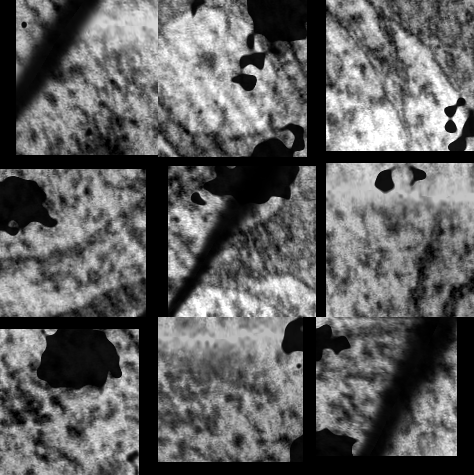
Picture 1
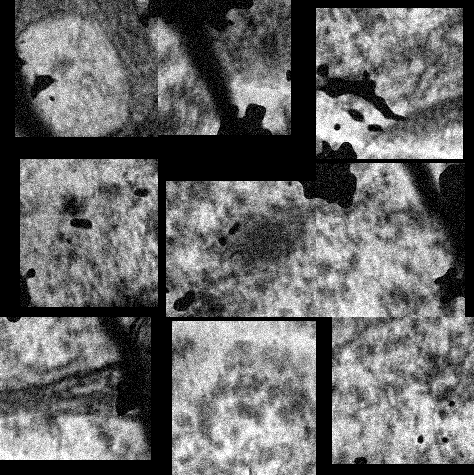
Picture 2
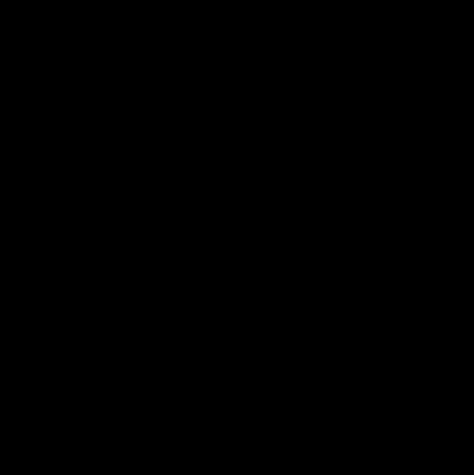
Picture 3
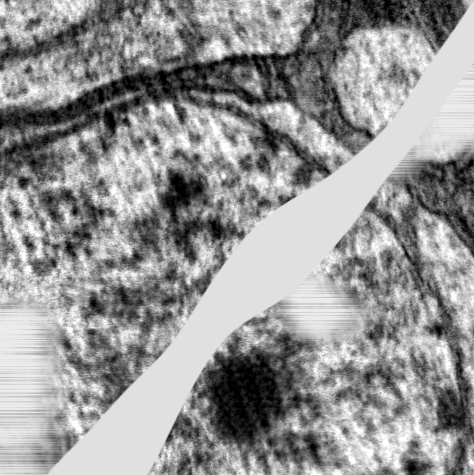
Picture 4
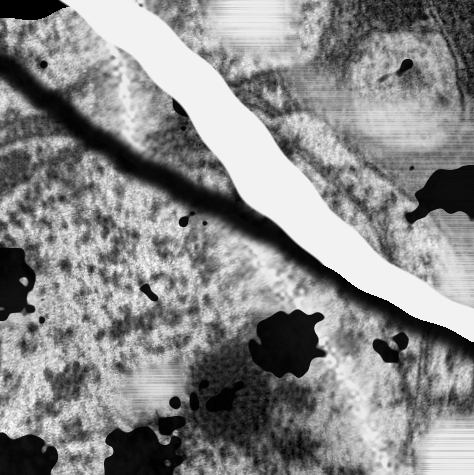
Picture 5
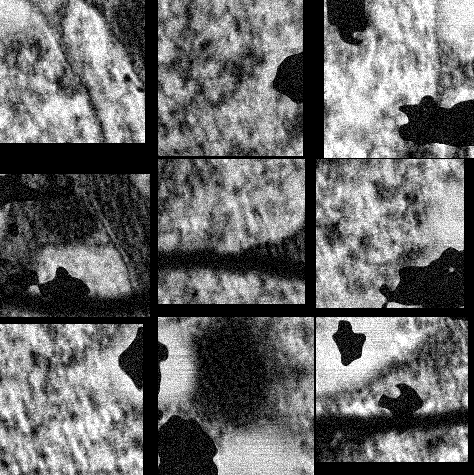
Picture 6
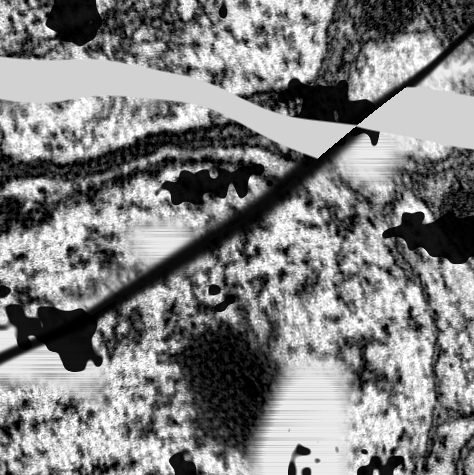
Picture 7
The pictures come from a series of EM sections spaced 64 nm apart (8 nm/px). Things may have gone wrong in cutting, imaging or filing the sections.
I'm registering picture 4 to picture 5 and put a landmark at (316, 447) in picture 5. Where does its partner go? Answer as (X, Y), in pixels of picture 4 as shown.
(335, 450)

